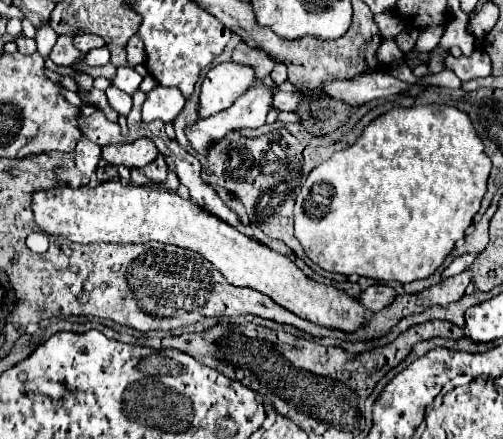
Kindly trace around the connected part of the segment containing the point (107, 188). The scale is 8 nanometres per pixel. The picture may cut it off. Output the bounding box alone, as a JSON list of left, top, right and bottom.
[33,182,369,334]

